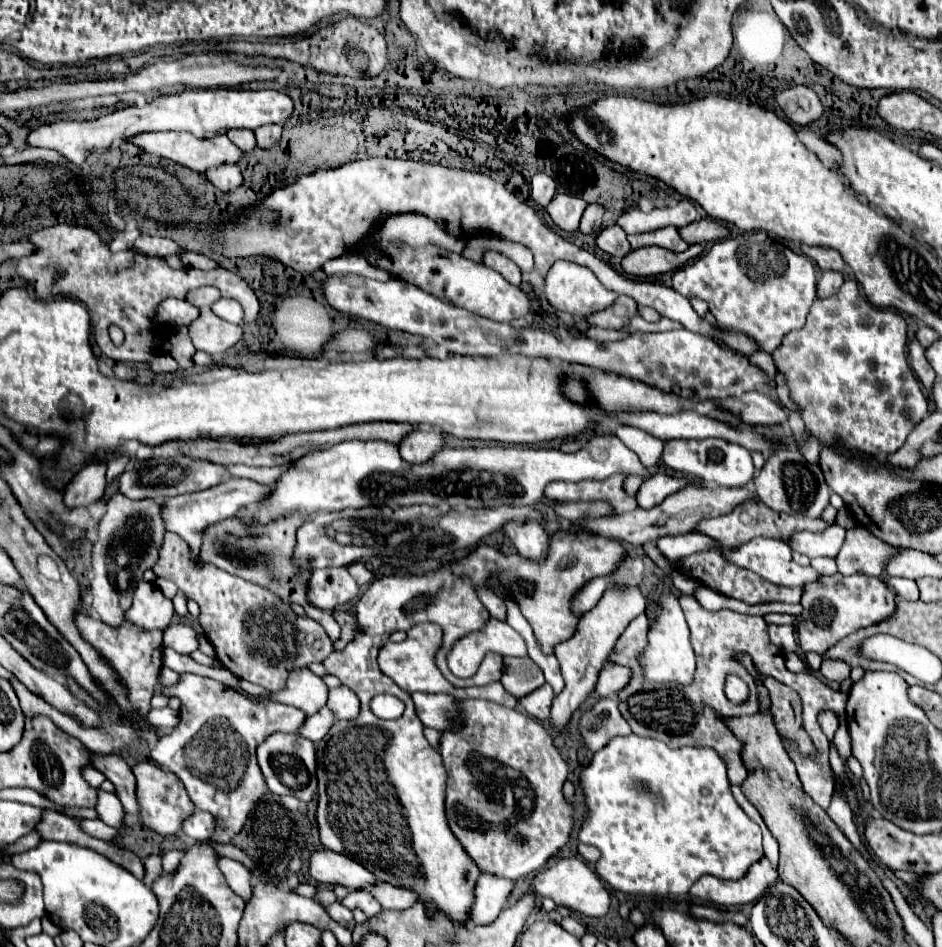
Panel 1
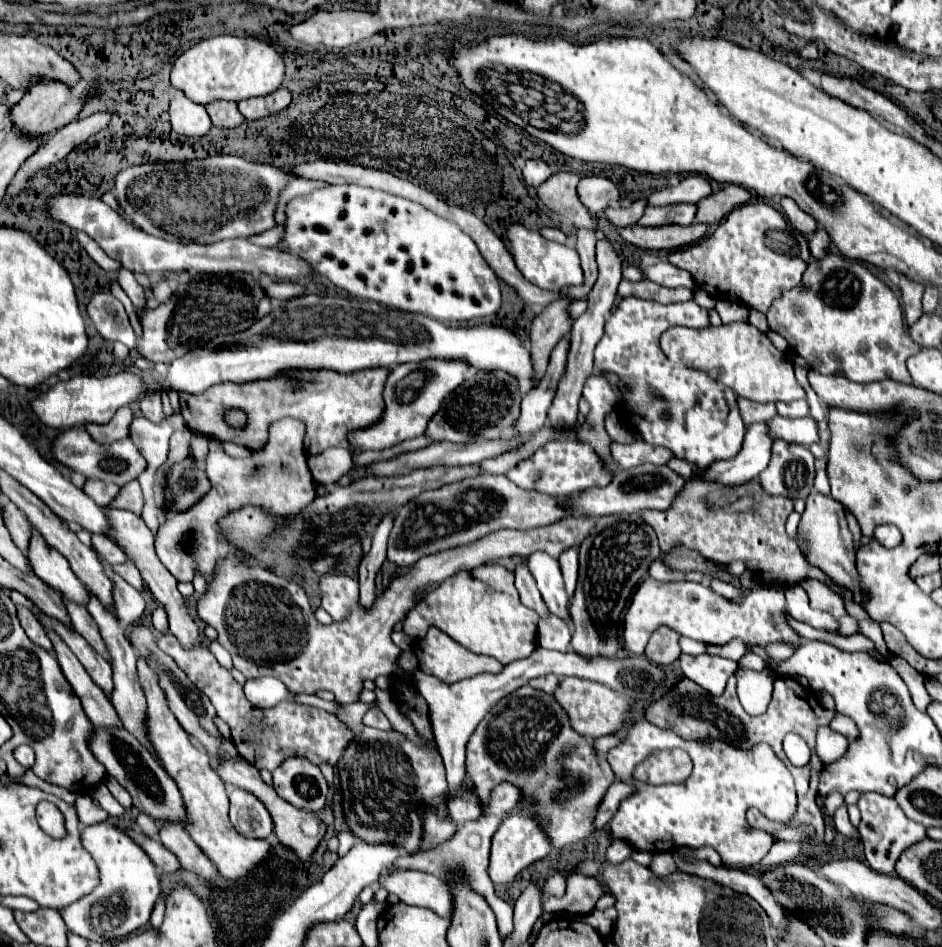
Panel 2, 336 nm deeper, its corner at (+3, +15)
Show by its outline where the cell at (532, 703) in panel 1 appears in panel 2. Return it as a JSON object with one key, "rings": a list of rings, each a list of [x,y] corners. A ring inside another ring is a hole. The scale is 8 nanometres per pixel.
{"rings":[[[564,677],[560,685],[556,687],[554,693],[556,701],[560,701],[560,707],[568,713],[568,719],[572,721],[572,729],[580,735],[590,735],[590,737],[604,737],[620,729],[626,721],[626,709],[628,709],[628,699],[620,697],[606,685],[594,683],[594,681],[580,681],[578,677]]]}

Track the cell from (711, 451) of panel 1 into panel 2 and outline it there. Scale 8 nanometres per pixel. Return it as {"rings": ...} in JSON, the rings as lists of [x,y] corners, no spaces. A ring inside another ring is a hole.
{"rings":[[[636,297],[622,299],[618,303],[618,307],[606,317],[604,335],[594,349],[594,367],[604,369],[604,371],[612,371],[612,373],[620,375],[626,385],[630,385],[632,395],[630,395],[628,403],[622,405],[620,415],[628,427],[634,427],[642,433],[646,443],[664,445],[666,449],[672,449],[672,453],[678,459],[684,459],[684,461],[698,465],[698,467],[708,467],[714,461],[736,457],[736,453],[740,451],[740,445],[744,441],[746,429],[744,429],[744,421],[738,413],[736,395],[732,389],[712,381],[702,371],[694,371],[694,369],[686,369],[686,367],[672,367],[668,363],[668,359],[664,357],[664,353],[658,347],[658,339],[668,327],[674,327],[674,325],[706,327],[708,325],[708,311],[698,307],[694,301],[662,305],[656,301],[644,301],[644,299],[636,299]],[[652,393],[656,393],[656,395],[660,393],[660,395],[664,395],[664,399],[662,401],[654,401],[654,399],[644,401],[644,395],[652,395]]]}

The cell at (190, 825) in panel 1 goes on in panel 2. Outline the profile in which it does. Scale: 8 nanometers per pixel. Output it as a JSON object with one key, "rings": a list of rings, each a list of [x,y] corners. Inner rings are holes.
{"rings":[[[232,789],[230,793],[230,821],[234,829],[244,837],[266,839],[274,831],[266,807],[252,793],[242,789]]]}

